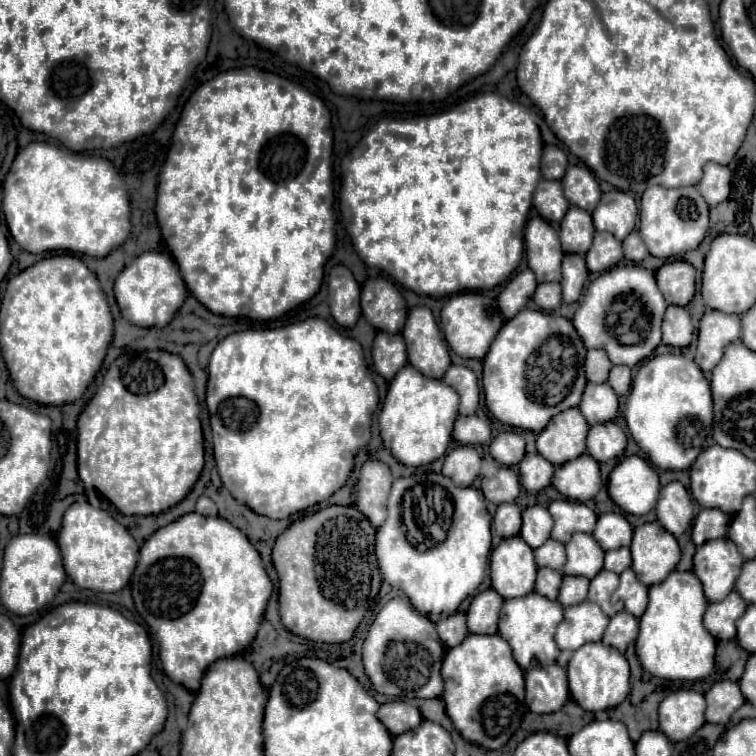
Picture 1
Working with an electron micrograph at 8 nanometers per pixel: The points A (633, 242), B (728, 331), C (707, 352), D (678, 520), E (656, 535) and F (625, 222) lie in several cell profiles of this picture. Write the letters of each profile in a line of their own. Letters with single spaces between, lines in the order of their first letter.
A
B C
D
E
F

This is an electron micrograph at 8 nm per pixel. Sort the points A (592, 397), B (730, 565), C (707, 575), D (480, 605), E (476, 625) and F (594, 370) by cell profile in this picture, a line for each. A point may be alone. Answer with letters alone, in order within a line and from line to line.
A
B C
D E
F

